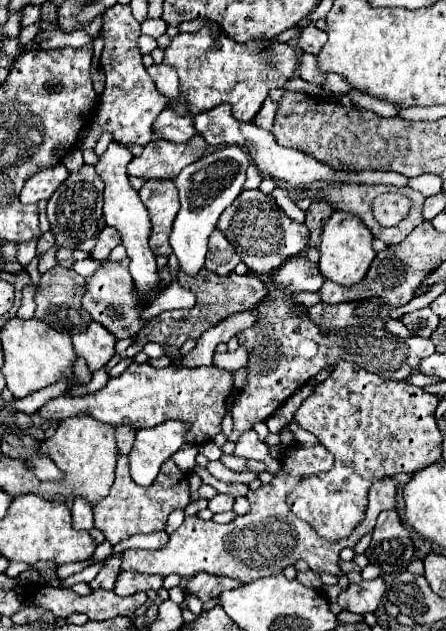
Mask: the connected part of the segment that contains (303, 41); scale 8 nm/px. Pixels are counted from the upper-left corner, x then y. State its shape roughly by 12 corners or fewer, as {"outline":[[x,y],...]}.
{"outline":[[306,26],[298,46],[308,54],[318,54],[326,44],[326,32]]}

